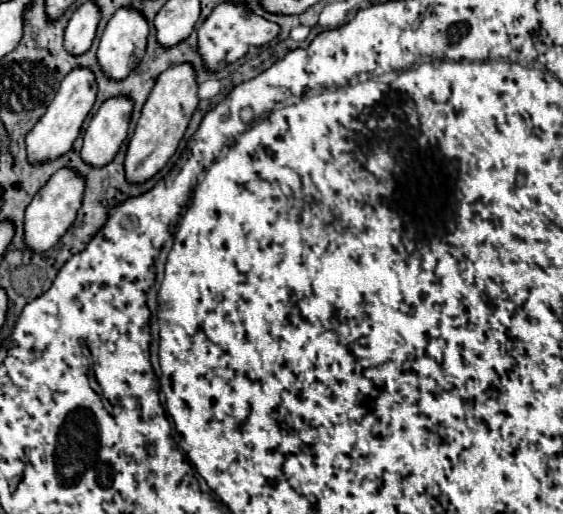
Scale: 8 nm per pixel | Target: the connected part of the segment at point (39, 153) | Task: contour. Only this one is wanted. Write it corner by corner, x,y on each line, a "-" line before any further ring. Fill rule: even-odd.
75,67
71,73
67,73
65,79
61,81
61,87
59,87
55,99
47,107
47,113
37,121
33,131
25,137
29,161
43,163
45,159
55,159
57,155
63,155
65,151
69,151
69,147
73,145
73,141
77,139
77,135
81,131
81,125
83,125
87,113
91,111
91,107
95,103
95,97
97,97
97,83
95,83
95,75
91,69

